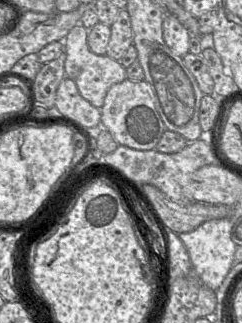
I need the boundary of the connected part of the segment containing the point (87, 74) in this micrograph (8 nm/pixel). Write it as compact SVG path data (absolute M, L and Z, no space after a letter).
M77 25L69 31L63 40L66 54L65 77L75 82L80 95L85 100L100 109L104 104L105 96L110 87L127 79L126 68L106 55L94 54L87 43L88 31L83 26Z

